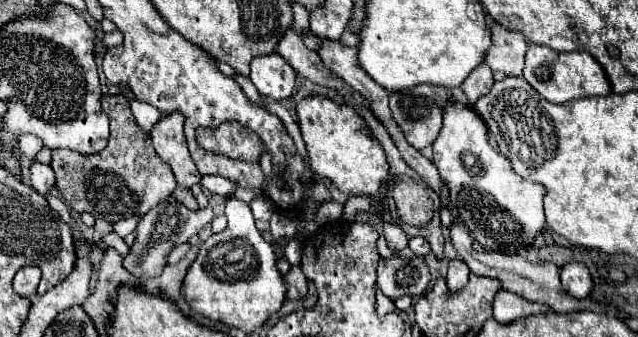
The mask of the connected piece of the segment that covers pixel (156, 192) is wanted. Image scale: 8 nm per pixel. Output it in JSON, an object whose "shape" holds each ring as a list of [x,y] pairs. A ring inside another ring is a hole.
{"shape":[[[104,94],[102,110],[110,118],[108,146],[94,156],[82,156],[72,150],[52,150],[50,166],[56,174],[56,188],[74,212],[90,212],[94,218],[104,218],[108,222],[130,216],[142,218],[174,192],[176,178],[170,166],[158,158],[148,132],[138,126],[126,96]]]}

